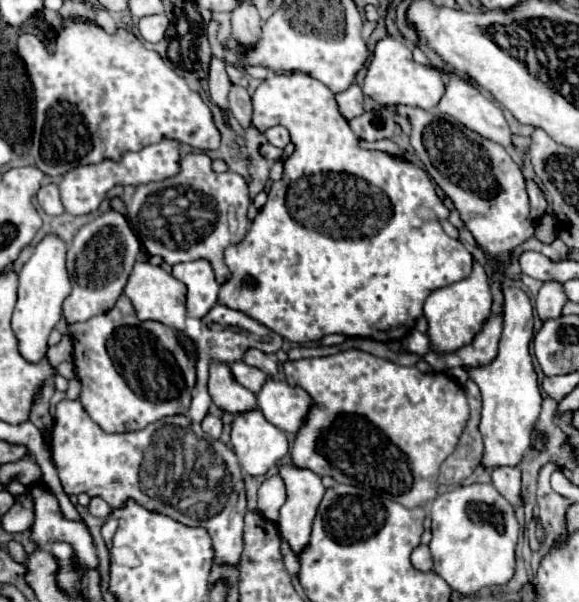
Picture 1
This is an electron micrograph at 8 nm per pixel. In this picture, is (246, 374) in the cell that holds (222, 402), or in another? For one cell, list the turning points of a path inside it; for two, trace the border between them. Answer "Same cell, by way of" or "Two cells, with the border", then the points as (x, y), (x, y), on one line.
Two cells, with the border (230, 361), (230, 369), (236, 381), (244, 385), (246, 389), (257, 394)

